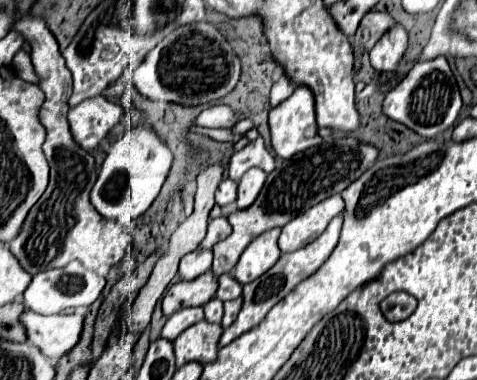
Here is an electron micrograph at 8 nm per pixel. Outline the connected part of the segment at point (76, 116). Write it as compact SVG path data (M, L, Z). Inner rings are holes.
M104 97L82 101L68 111L72 137L84 151L94 151L106 139L110 129L120 123L122 115L124 109L120 105L108 103Z

